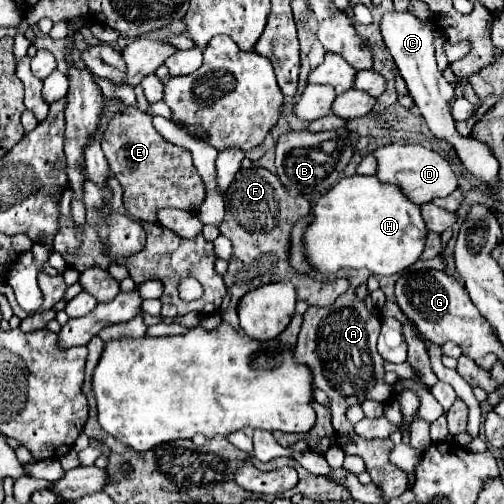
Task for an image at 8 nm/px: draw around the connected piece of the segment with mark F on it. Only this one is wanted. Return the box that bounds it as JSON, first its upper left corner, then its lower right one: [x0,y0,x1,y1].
[220,169,350,315]

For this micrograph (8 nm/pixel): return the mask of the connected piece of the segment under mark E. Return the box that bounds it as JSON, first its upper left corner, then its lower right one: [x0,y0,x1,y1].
[102,107,204,221]

